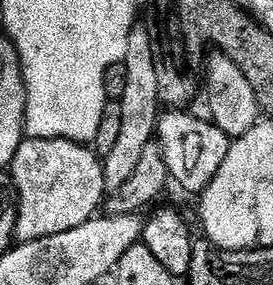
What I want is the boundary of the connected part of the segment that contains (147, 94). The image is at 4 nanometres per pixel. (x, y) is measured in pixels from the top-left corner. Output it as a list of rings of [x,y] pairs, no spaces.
[[[135,27],[130,33],[130,42],[124,62],[128,71],[128,83],[124,87],[124,95],[120,98],[122,105],[122,122],[118,125],[118,134],[110,145],[106,157],[102,161],[102,170],[106,180],[107,190],[117,191],[132,177],[132,171],[136,171],[136,163],[140,163],[140,155],[155,140],[158,119],[160,116],[160,98],[158,95],[158,72],[154,51],[156,45],[152,40],[152,33],[142,27]]]

